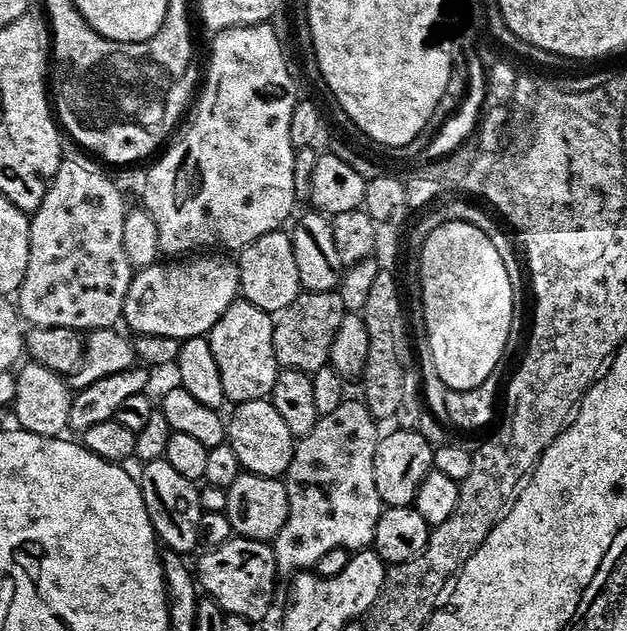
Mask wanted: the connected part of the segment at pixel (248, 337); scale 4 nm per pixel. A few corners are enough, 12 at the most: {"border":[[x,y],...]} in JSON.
{"border":[[236,301],[210,331],[232,404],[267,399],[281,372],[275,319]]}

